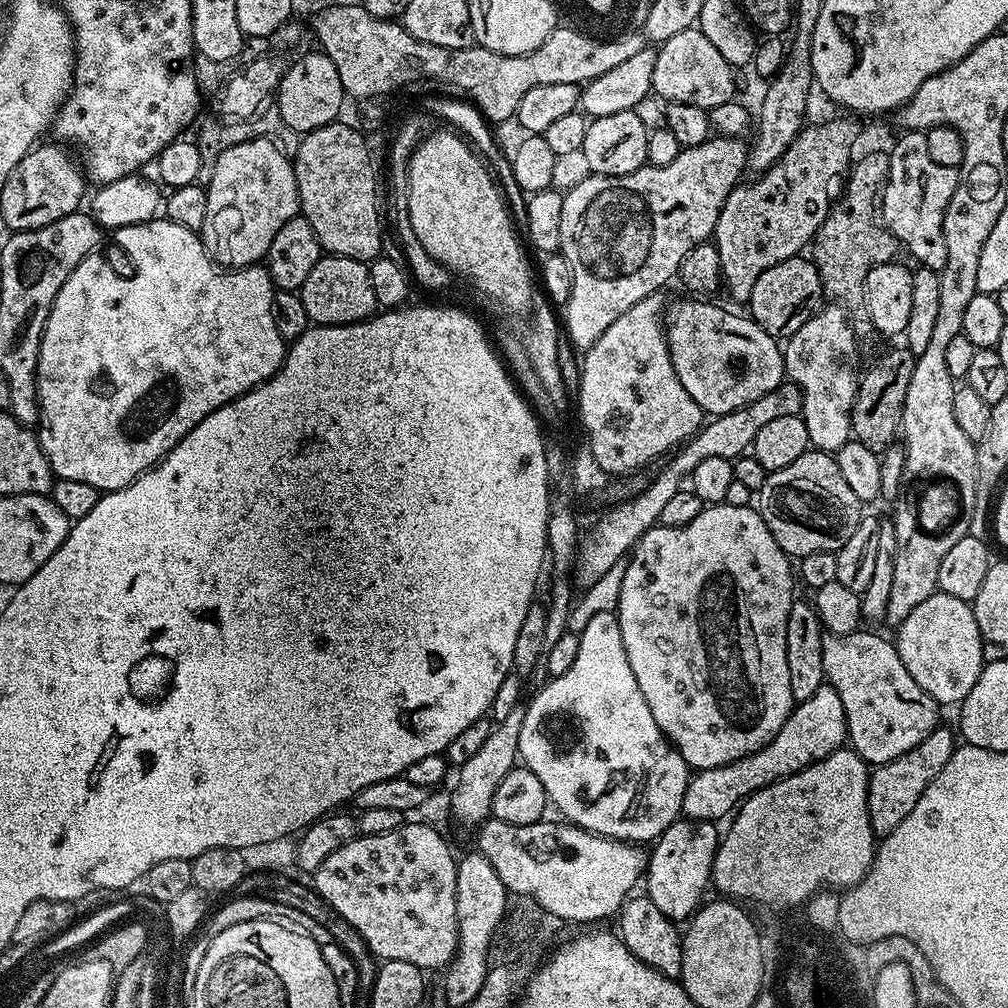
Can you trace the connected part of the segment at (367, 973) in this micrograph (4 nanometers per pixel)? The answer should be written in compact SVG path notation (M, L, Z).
M248 874L245 875L242 888L249 896L261 896L270 902L278 902L282 906L290 906L294 910L298 910L302 914L314 918L314 922L318 922L318 926L326 926L326 930L332 936L332 941L338 946L342 946L342 950L346 950L346 954L350 954L350 958L356 963L360 992L364 994L371 993L372 983L376 980L378 964L372 953L369 952L363 938L317 894L315 887L308 885L307 888L306 885L299 884L296 880L287 880L288 878L284 874Z

